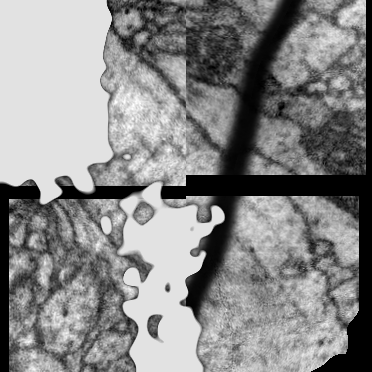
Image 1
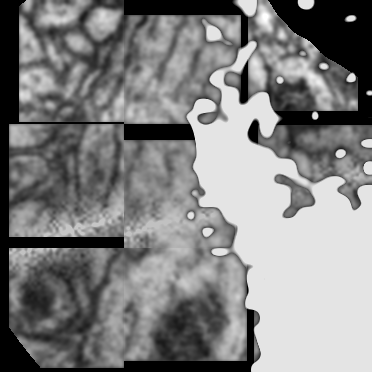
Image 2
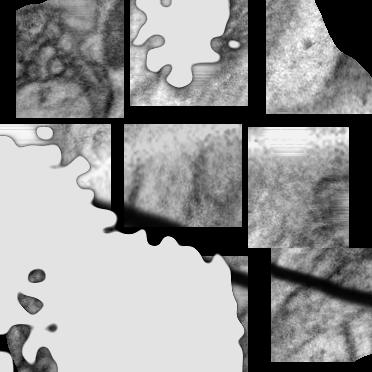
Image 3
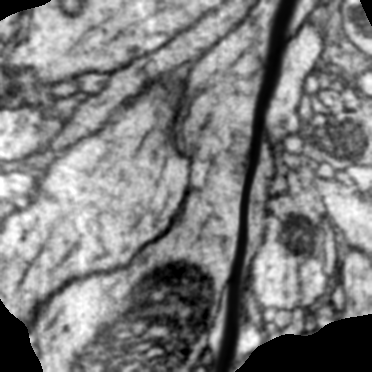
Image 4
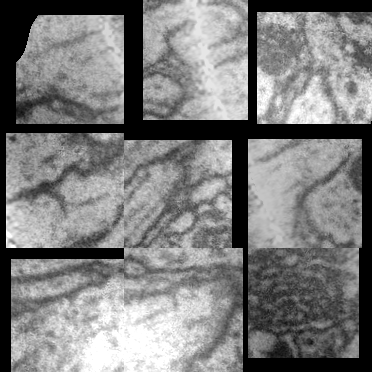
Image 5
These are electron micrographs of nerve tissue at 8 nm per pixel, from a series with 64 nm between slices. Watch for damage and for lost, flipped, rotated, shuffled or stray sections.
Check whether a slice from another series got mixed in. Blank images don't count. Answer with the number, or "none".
none

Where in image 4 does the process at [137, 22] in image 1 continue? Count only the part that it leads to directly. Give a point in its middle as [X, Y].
[312, 84]

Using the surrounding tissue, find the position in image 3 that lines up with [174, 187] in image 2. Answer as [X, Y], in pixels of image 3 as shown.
[175, 198]

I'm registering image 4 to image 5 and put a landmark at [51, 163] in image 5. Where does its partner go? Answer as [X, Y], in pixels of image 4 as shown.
[180, 175]

